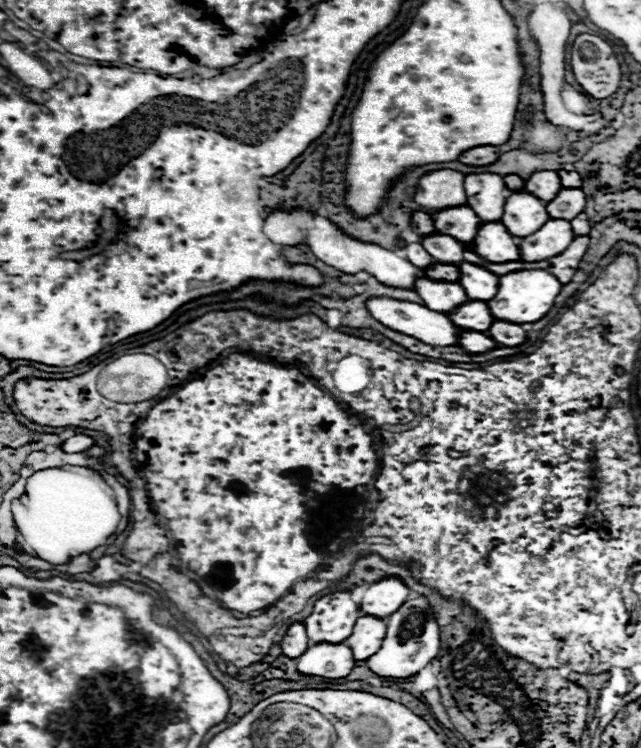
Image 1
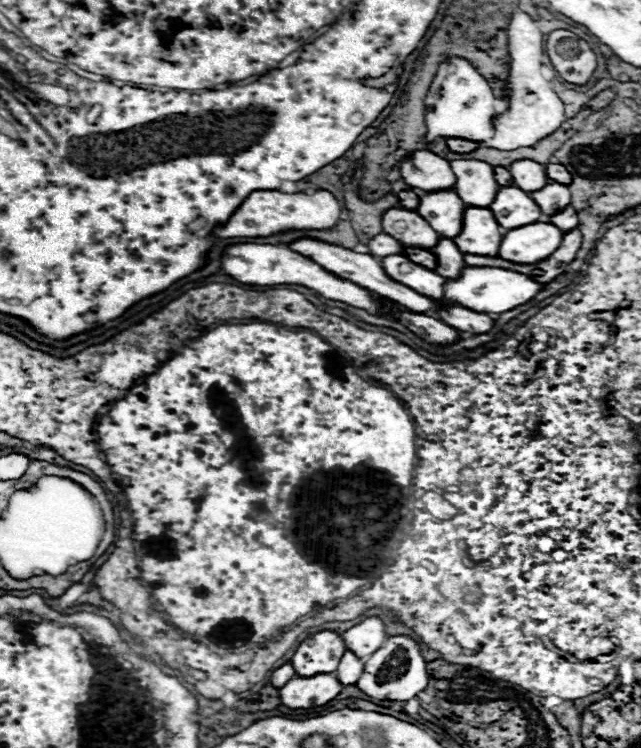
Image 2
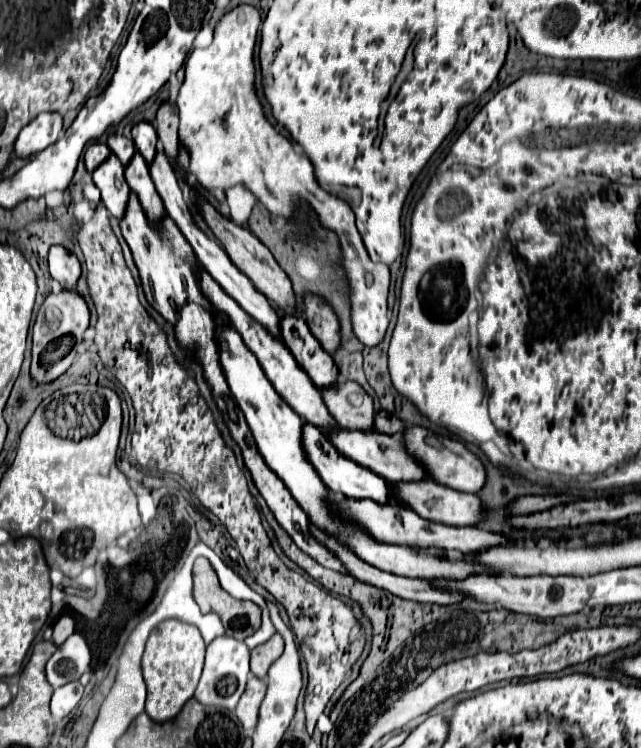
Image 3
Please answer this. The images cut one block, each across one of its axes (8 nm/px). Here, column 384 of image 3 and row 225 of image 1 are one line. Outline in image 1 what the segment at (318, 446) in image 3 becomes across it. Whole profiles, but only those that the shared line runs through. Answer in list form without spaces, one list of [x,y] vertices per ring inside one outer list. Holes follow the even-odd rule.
[[[482,222],[476,240],[464,248],[498,264],[508,260],[520,260],[520,248],[502,222]]]

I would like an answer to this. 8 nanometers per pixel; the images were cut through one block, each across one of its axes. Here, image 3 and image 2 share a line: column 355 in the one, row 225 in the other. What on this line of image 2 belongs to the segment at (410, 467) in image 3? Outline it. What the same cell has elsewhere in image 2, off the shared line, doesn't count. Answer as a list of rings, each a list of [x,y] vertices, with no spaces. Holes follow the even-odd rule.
[[[438,190],[424,192],[420,196],[420,204],[416,212],[440,234],[454,238],[462,230],[462,212],[464,202],[458,198],[454,190]]]

